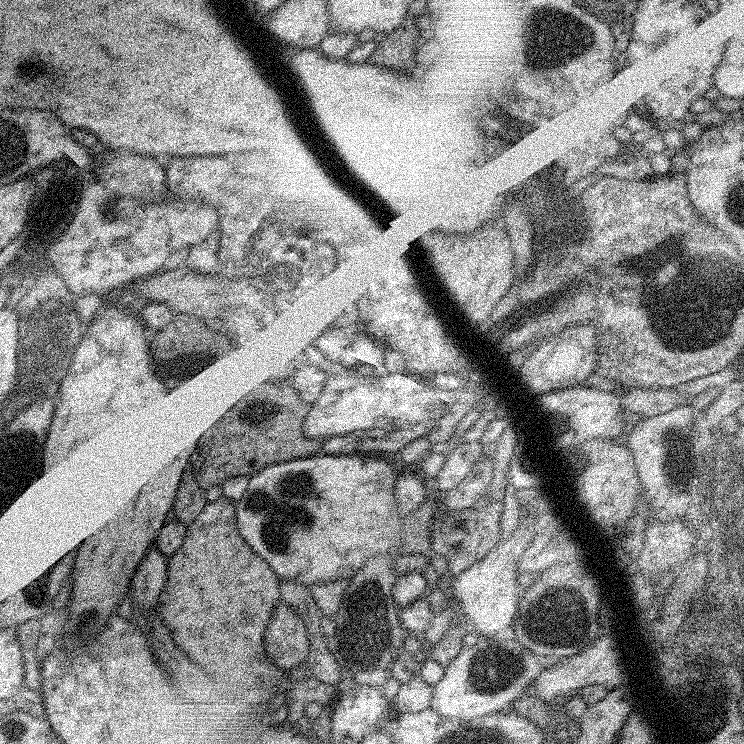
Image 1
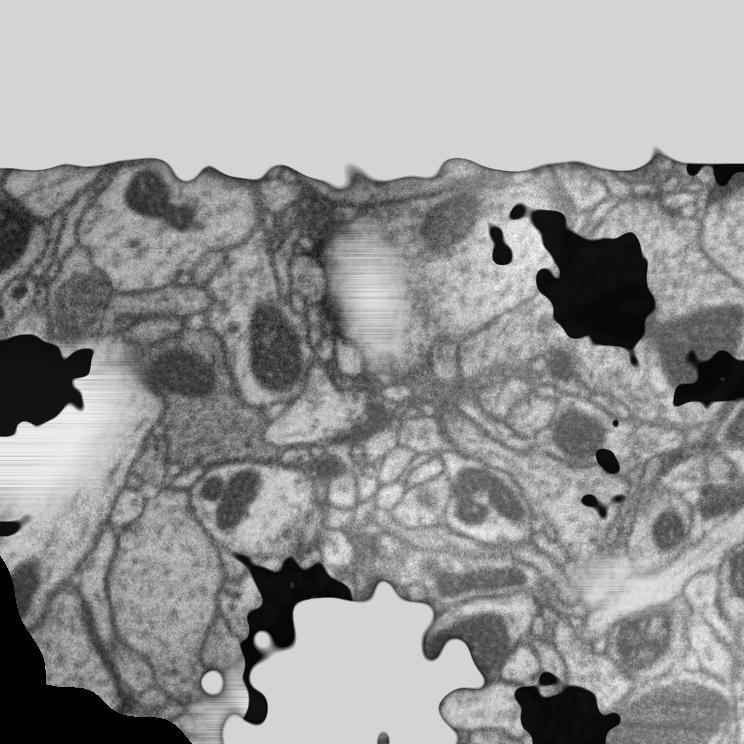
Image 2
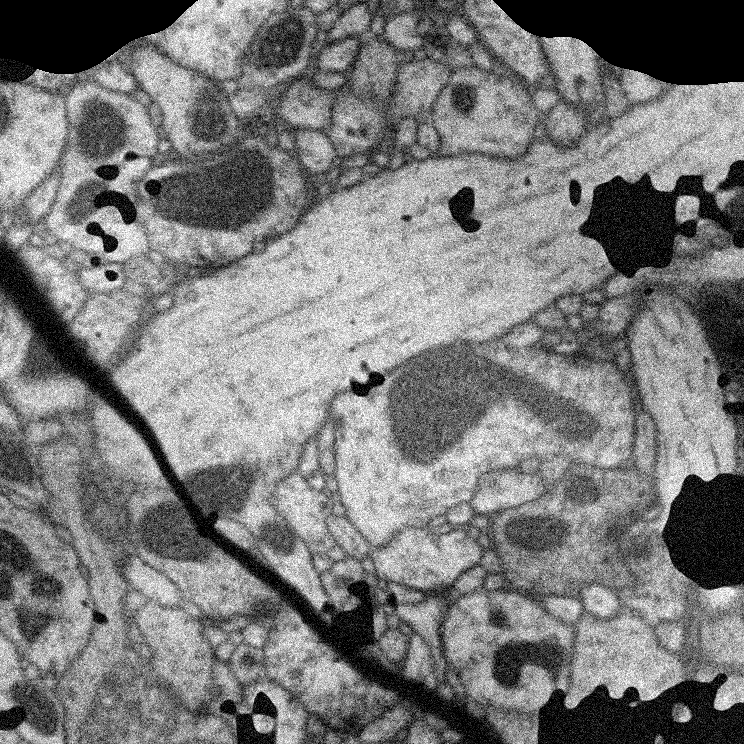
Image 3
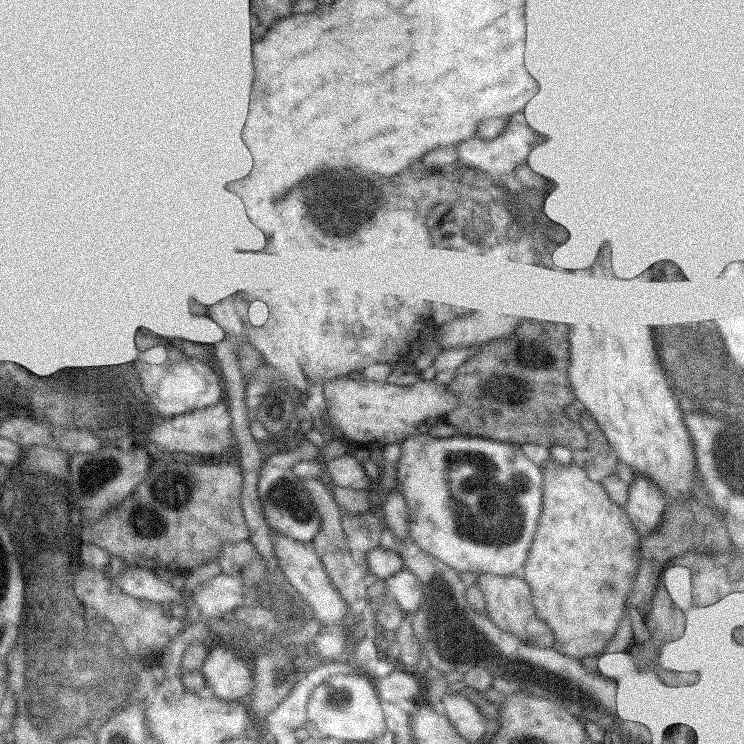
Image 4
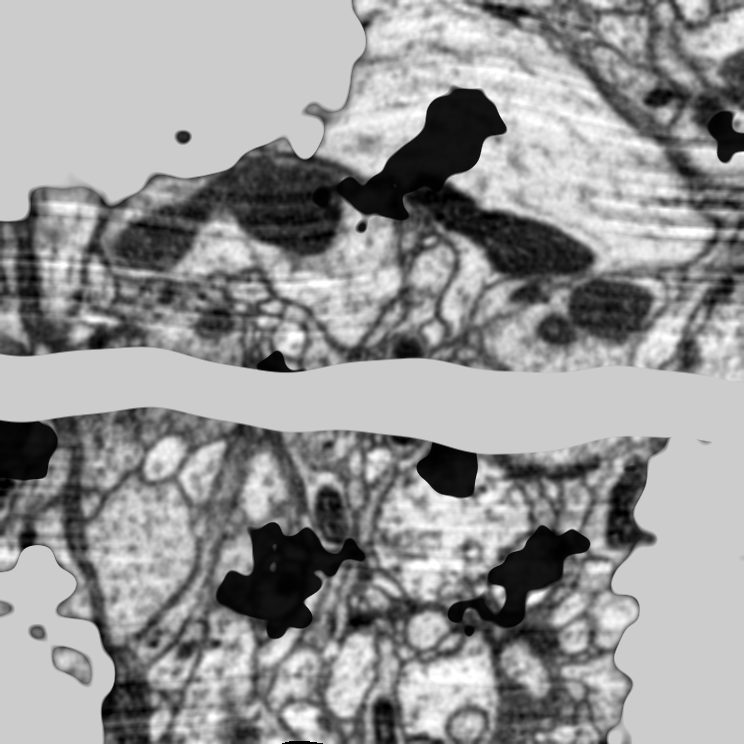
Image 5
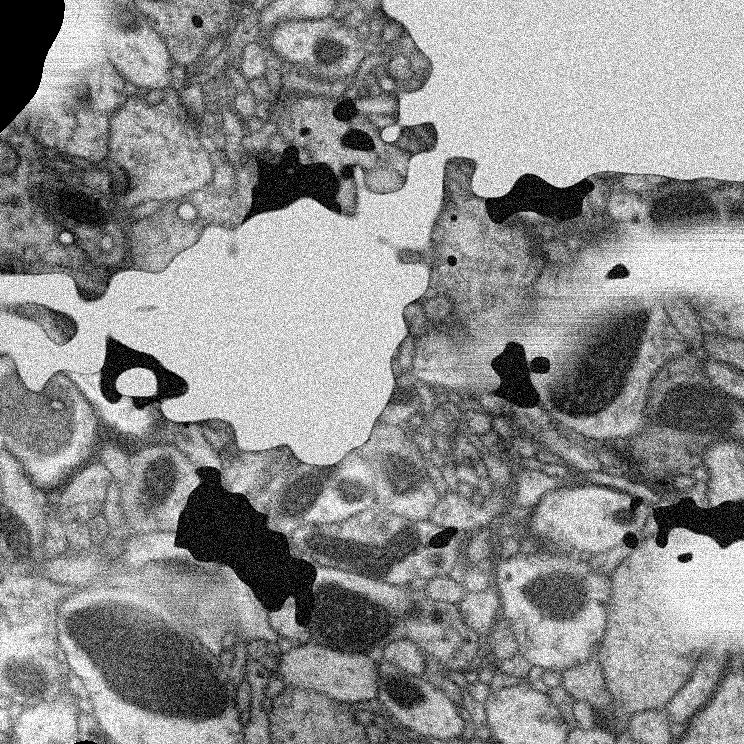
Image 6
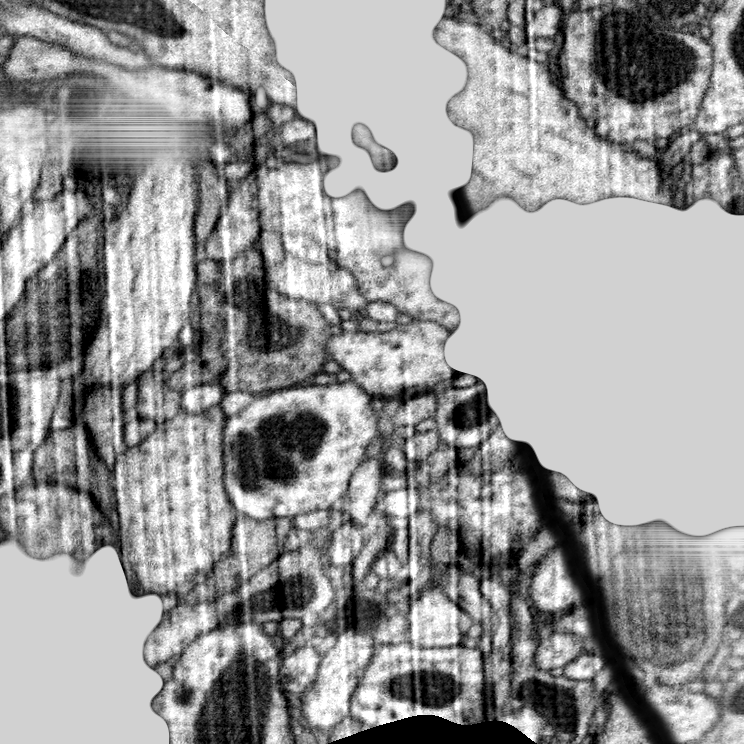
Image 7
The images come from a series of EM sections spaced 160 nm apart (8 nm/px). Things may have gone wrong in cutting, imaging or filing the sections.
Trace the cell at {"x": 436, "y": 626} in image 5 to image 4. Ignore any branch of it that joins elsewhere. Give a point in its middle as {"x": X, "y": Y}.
{"x": 346, "y": 707}

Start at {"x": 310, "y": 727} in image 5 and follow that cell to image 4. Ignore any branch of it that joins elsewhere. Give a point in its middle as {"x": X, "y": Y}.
{"x": 472, "y": 724}

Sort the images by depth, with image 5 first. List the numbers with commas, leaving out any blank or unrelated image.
5, 3, 7, 4, 1, 2, 6

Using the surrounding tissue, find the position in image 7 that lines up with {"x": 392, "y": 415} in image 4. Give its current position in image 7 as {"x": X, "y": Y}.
{"x": 373, "y": 360}

